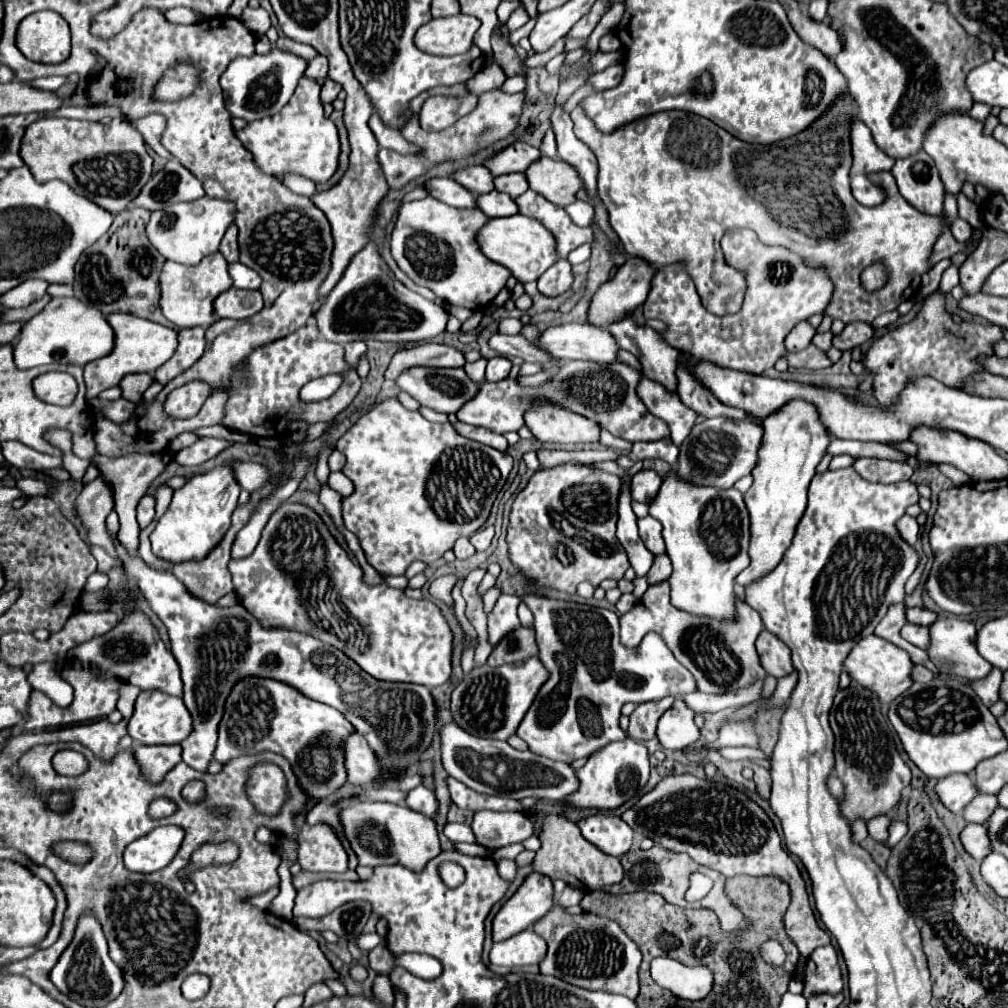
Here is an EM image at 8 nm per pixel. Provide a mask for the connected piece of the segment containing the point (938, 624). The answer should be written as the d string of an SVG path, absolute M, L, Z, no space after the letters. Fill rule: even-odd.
M941 617L931 625L931 647L927 649L931 661L943 671L943 673L955 673L961 677L967 677L971 681L983 679L991 673L993 665L989 661L985 661L977 647L975 647L975 637L977 637L977 629L971 621L965 619L955 619L955 617Z

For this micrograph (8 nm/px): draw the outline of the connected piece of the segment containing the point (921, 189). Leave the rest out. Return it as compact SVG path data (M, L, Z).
M919 151L911 157L899 159L891 169L899 193L919 211L929 215L939 215L943 211L943 183L933 159Z

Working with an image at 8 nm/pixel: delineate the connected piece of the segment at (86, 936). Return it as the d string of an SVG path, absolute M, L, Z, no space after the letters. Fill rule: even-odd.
M85 911L75 927L73 941L59 957L57 965L51 971L51 981L57 985L61 993L71 997L73 1001L85 1007L103 1007L111 1003L123 989L123 975L121 969L113 963L107 953L107 941L97 917L91 911Z

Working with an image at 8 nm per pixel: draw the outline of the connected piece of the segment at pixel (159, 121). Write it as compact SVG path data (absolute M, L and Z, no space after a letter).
M153 113L131 122L141 133L144 140L160 157L173 157L161 144L161 135L166 127L166 119L161 114Z

